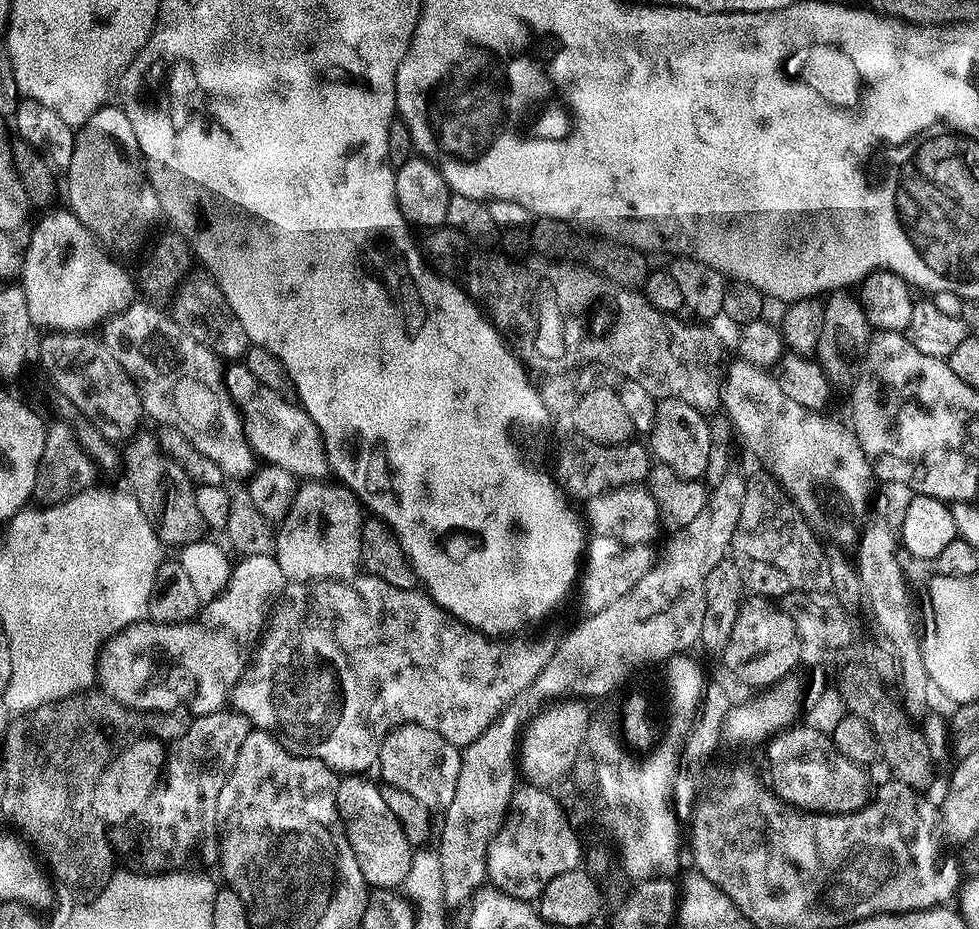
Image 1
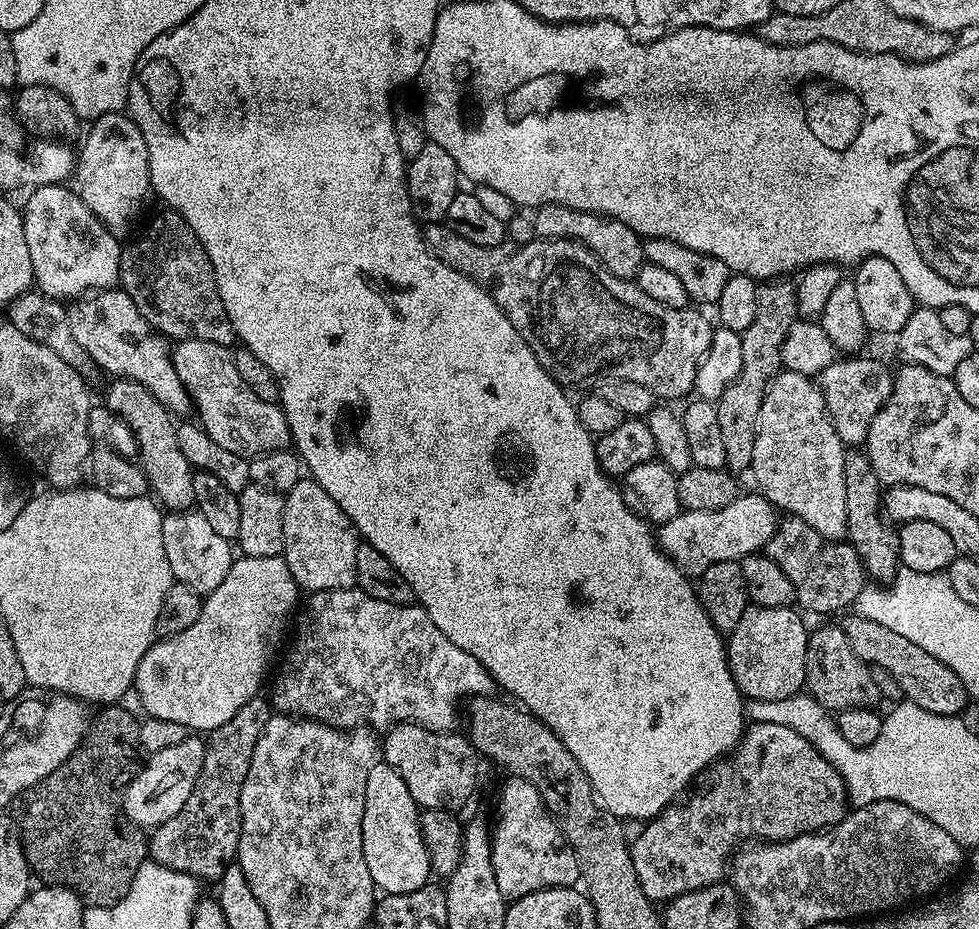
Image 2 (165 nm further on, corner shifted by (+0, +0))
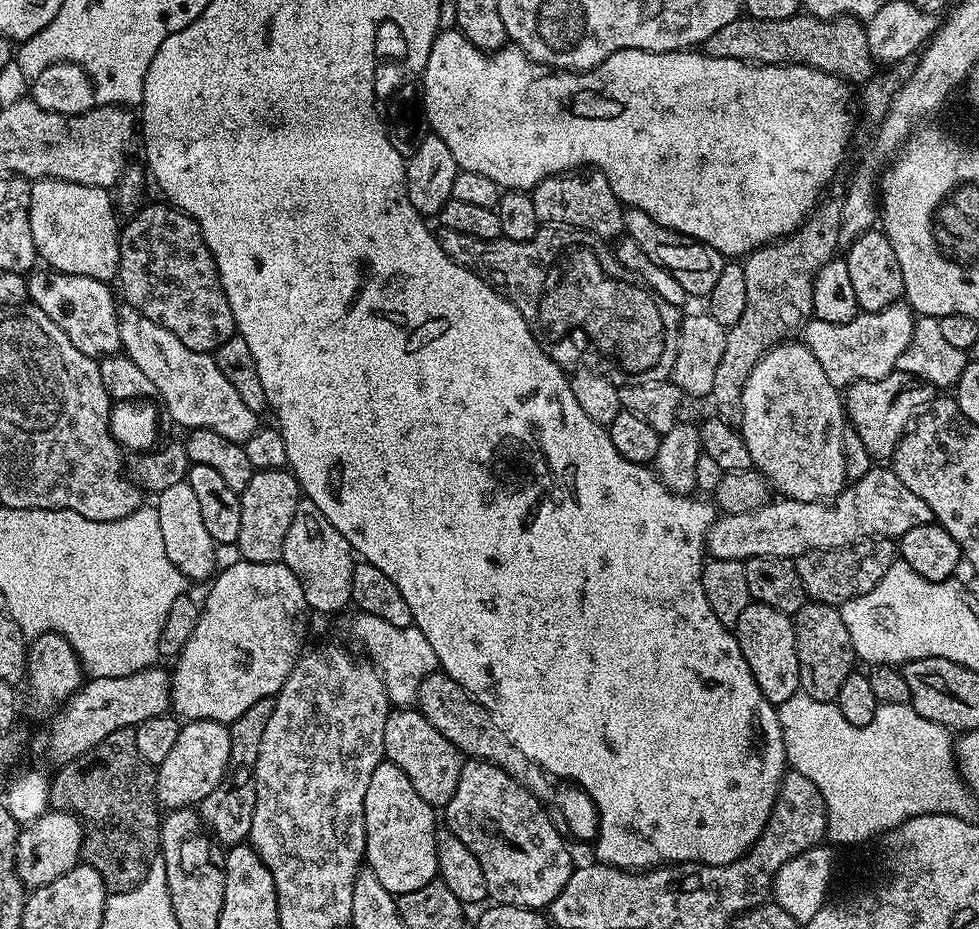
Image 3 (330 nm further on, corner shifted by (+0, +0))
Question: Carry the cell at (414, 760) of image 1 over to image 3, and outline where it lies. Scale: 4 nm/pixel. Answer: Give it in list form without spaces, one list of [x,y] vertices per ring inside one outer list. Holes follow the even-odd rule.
[[[411,707],[389,711],[386,718],[386,738],[384,739],[384,755],[390,763],[398,766],[414,790],[418,790],[418,798],[422,798],[433,809],[443,809],[445,804],[454,798],[454,790],[458,790],[458,782],[462,774],[465,757],[430,722],[426,722],[424,715]]]

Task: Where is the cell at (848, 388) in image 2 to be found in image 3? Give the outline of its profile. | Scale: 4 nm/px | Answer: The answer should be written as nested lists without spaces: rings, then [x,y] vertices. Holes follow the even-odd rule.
[[[895,371],[881,380],[859,380],[843,393],[844,411],[851,431],[862,438],[862,446],[873,461],[884,462],[895,452],[900,439],[912,427],[917,416],[936,399],[938,389],[914,374]]]

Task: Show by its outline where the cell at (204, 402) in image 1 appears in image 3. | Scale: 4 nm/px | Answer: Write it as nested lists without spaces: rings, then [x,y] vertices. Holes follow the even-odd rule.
[[[36,270],[27,277],[28,300],[54,322],[82,350],[82,354],[93,358],[115,356],[120,347],[120,317],[118,300],[107,283],[78,274],[66,274],[55,270]]]

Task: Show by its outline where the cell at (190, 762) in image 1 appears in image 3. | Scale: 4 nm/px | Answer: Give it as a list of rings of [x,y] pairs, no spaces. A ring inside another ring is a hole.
[[[273,697],[262,698],[254,702],[254,706],[246,710],[246,714],[242,714],[228,725],[230,734],[228,774],[217,788],[210,790],[210,794],[206,794],[206,798],[198,806],[200,823],[210,833],[212,839],[221,846],[245,843],[252,835],[258,746],[262,746],[262,734],[266,730],[266,722],[270,722],[270,714],[274,714],[275,705]]]

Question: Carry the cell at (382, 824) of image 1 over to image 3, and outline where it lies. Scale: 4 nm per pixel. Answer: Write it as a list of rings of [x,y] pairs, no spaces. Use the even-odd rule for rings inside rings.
[[[386,758],[374,770],[370,778],[370,786],[366,790],[364,803],[364,854],[367,867],[390,890],[395,897],[410,894],[410,890],[422,890],[422,886],[437,879],[438,858],[436,857],[436,834],[438,831],[438,816],[431,804],[418,798],[418,790],[410,783],[410,778],[398,770]]]

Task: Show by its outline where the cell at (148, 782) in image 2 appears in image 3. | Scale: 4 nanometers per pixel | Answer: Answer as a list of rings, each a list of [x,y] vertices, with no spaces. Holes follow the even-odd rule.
[[[190,720],[181,727],[166,762],[155,769],[156,802],[161,809],[192,808],[224,781],[230,762],[228,725],[217,720]]]

